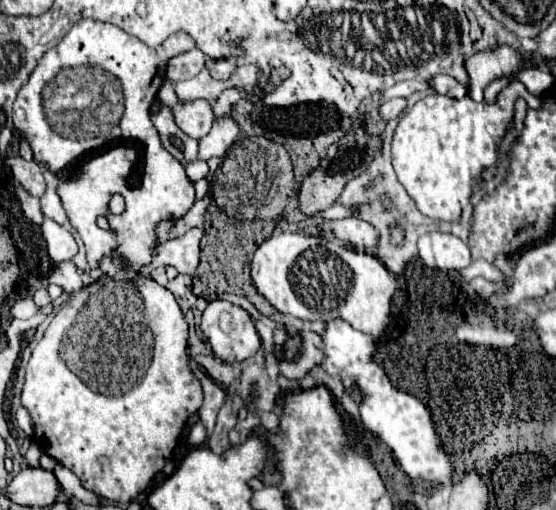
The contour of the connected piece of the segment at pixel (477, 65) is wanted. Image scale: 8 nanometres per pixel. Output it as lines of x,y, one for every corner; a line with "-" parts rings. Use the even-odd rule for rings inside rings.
497,47
495,51
479,51
467,61
471,77
469,95
475,101
483,101
483,89
497,77
509,75
523,65
523,59
509,47

